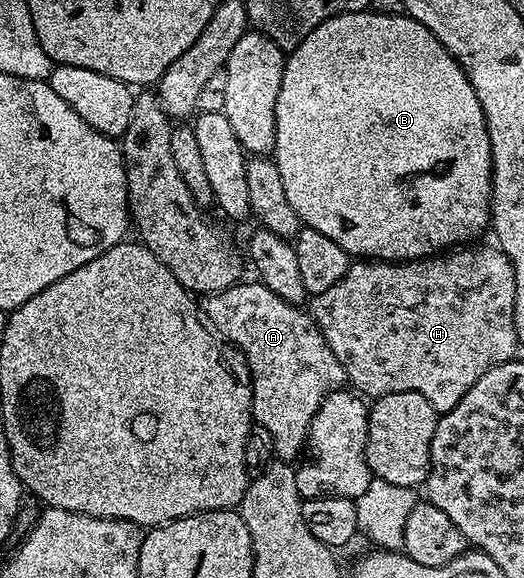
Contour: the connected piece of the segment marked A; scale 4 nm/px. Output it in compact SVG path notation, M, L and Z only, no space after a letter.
M238 282L222 292L208 293L200 301L199 312L204 323L222 341L228 342L245 357L245 364L253 381L254 421L261 424L267 434L271 434L276 459L281 462L293 462L302 455L311 418L315 418L315 410L319 410L325 396L346 387L347 377L339 358L331 354L327 338L323 338L319 326L304 307L287 303L263 283L245 283Z

